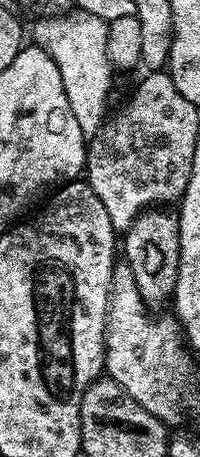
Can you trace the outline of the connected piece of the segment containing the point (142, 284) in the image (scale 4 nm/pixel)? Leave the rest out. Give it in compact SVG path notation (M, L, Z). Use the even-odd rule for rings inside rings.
M149 209L133 221L122 235L122 259L130 265L138 291L149 309L164 307L175 296L180 268L180 221L168 209Z

